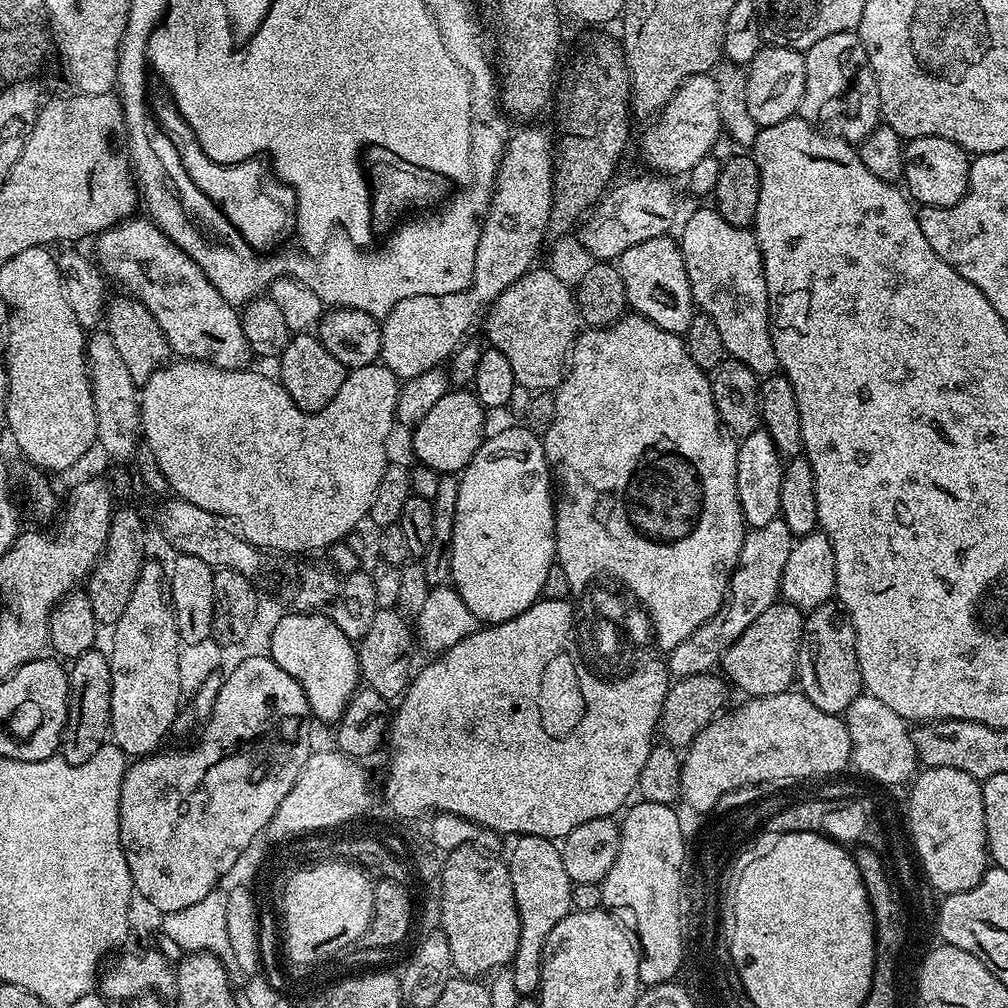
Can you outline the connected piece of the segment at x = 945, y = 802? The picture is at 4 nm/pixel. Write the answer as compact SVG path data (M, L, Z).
M950 766L924 768L911 783L910 791L907 794L907 810L906 832L910 837L910 844L914 849L914 856L919 867L924 867L925 878L944 896L953 896L978 886L978 882L990 867L981 781L975 780L962 770L954 770Z

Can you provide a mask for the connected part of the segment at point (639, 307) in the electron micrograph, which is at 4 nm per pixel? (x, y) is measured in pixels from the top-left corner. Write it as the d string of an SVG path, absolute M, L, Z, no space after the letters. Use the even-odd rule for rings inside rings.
M671 235L631 246L619 256L618 267L626 286L626 298L635 315L645 316L654 326L662 326L667 332L687 332L694 315L694 301L680 245Z

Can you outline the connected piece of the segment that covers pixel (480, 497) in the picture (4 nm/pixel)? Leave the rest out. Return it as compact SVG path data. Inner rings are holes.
M527 426L520 428L504 428L487 437L484 443L470 458L463 472L459 473L458 479L458 511L454 513L454 534L452 535L452 574L451 583L457 594L466 602L468 609L474 613L477 621L491 626L512 620L518 614L522 614L531 604L541 599L546 582L546 574L550 574L550 566L556 559L556 514L554 511L554 481L550 475L548 459L544 453L544 441L537 433L532 432Z

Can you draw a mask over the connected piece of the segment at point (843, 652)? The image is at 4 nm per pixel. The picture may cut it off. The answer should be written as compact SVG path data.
M839 603L819 604L805 615L800 653L796 655L796 670L799 691L810 698L818 710L833 714L847 713L854 698L862 695L854 626Z

